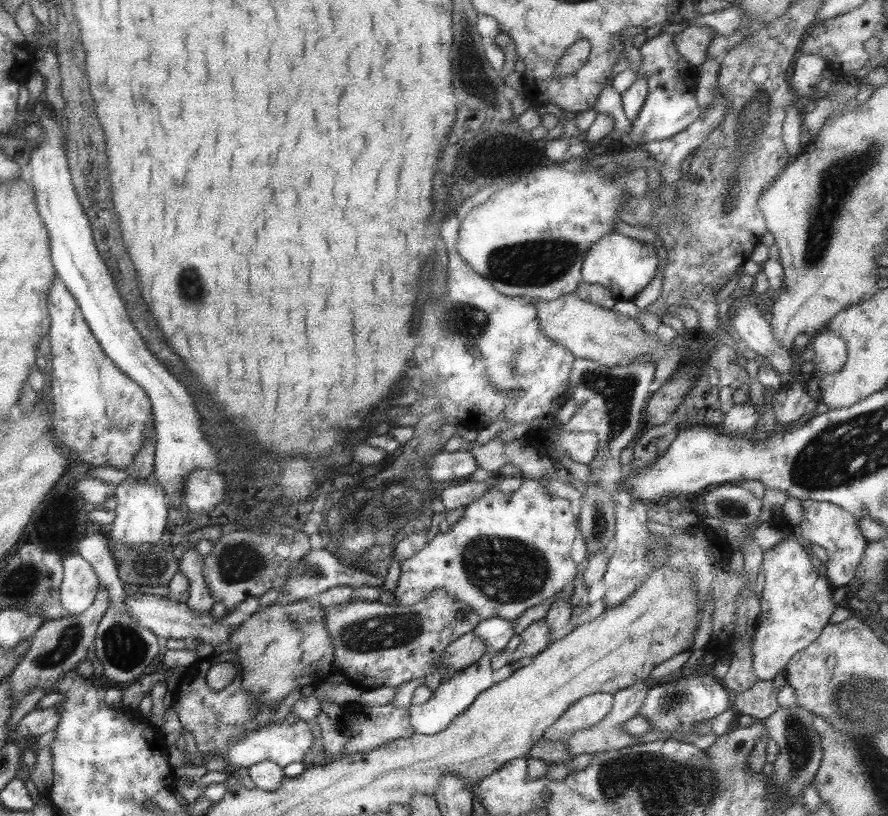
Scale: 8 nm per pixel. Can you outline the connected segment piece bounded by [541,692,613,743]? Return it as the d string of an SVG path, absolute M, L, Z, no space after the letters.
M603 692L589 694L571 704L542 734L541 741L563 743L574 731L590 728L609 712L613 696Z

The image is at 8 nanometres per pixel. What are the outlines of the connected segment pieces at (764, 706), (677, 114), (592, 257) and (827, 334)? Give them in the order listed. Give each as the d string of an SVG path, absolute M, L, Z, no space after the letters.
M758 680L743 692L731 693L730 709L737 716L750 716L753 723L761 723L780 707L777 705L771 680Z
M667 33L645 40L638 51L642 62L638 69L645 77L647 91L637 116L630 122L628 136L634 144L669 140L700 116L694 96L695 68L682 60L674 47L673 35Z
M617 231L598 238L588 248L581 265L581 282L609 289L617 301L629 301L655 276L657 255L652 244L625 237Z
M826 328L815 333L808 346L813 350L814 382L823 376L837 373L846 361L845 341Z

